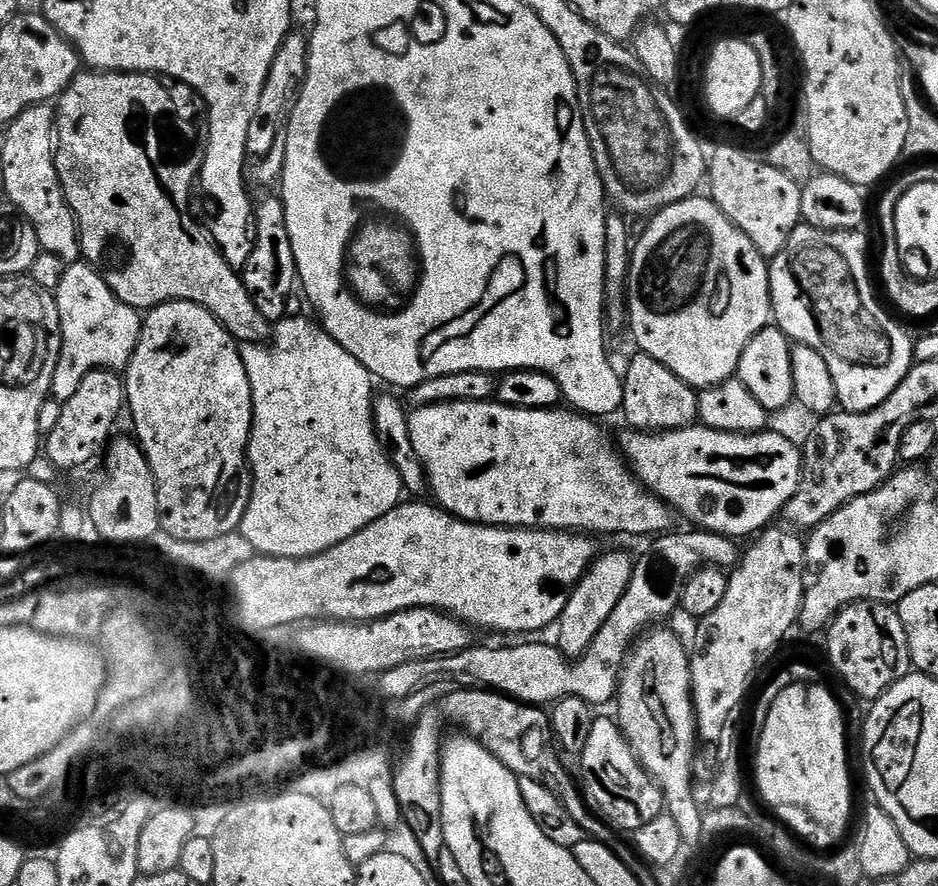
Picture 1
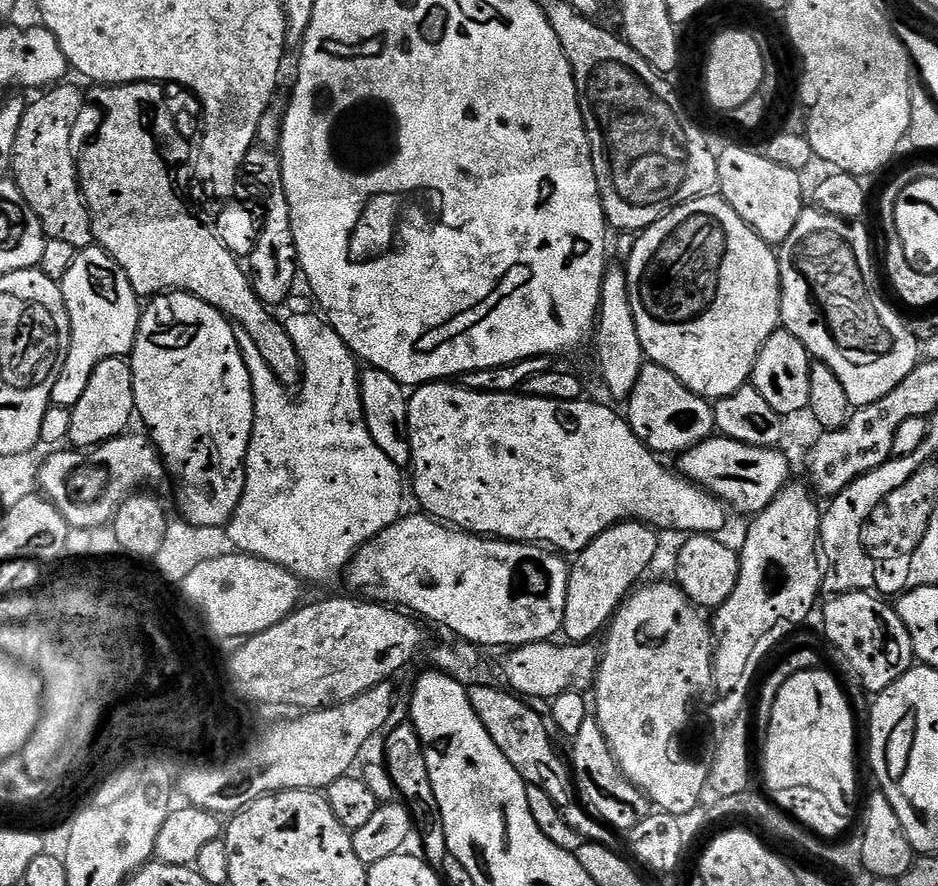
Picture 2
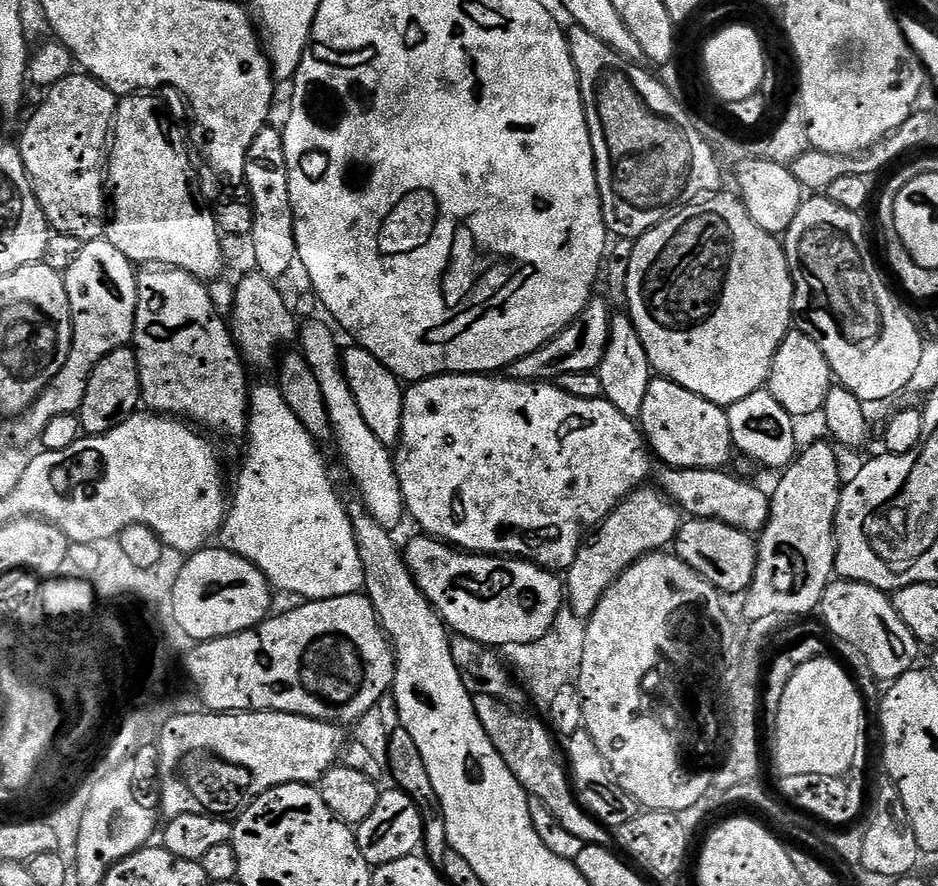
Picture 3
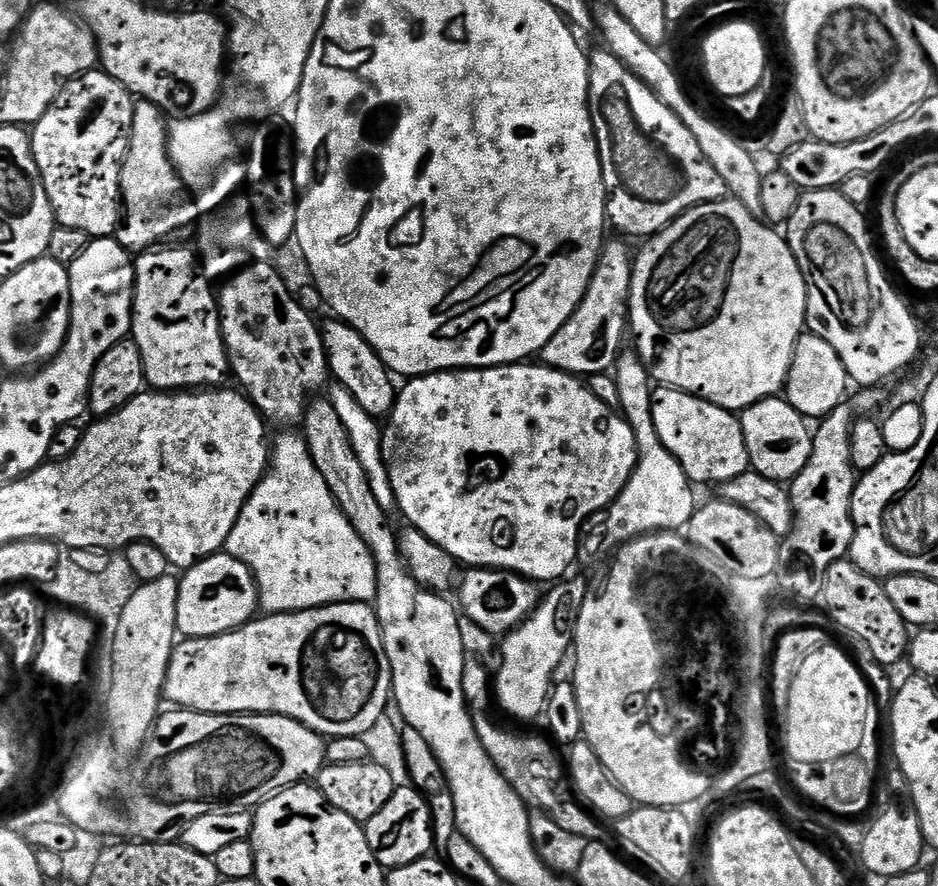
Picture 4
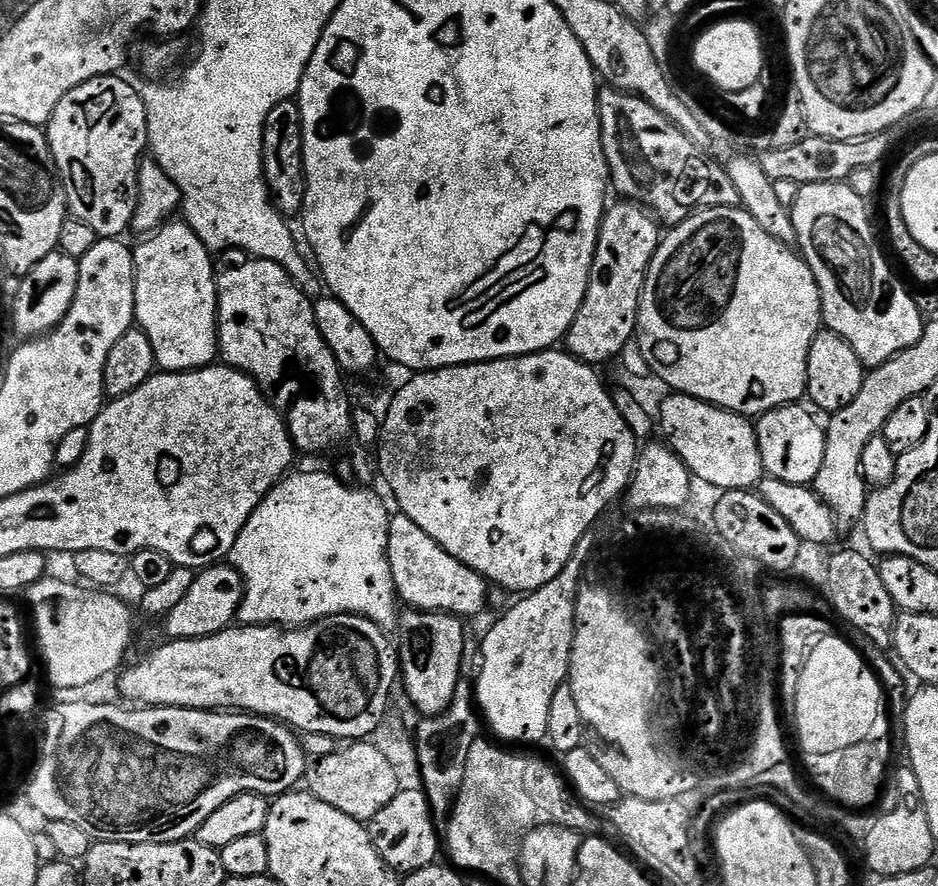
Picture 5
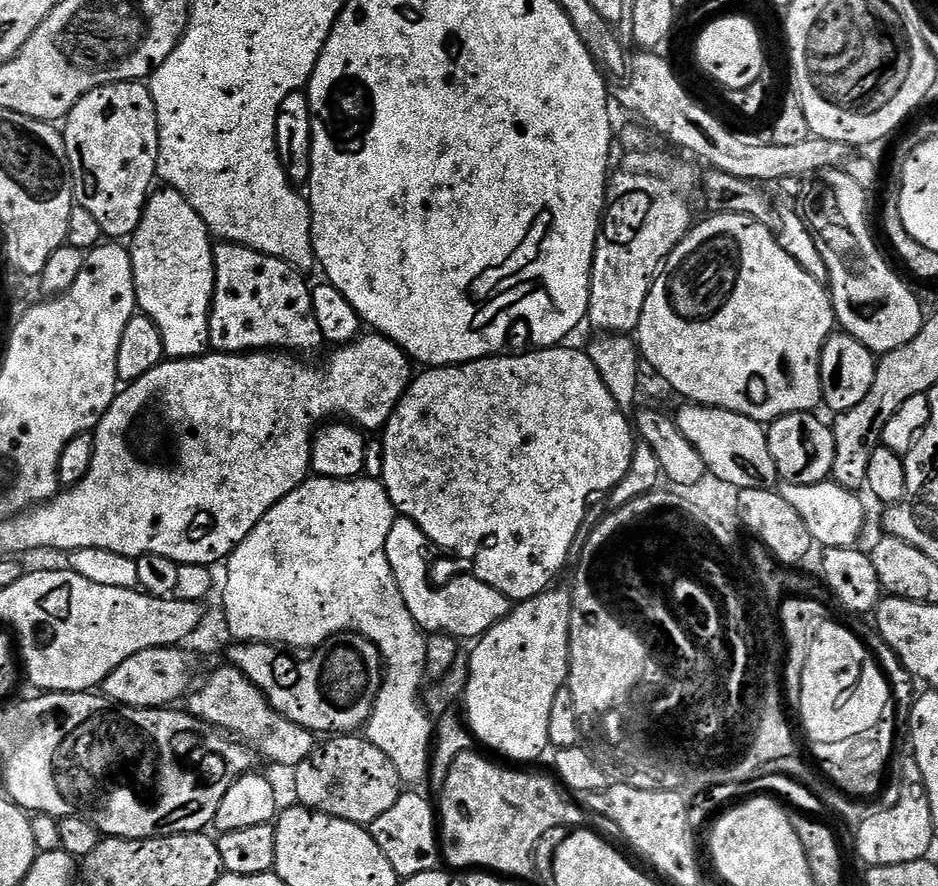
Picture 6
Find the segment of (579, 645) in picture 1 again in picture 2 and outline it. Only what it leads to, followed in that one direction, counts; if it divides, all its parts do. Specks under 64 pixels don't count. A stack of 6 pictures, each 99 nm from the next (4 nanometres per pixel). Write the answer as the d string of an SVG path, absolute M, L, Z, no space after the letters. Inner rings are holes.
M628 520L598 534L598 538L590 542L590 546L575 553L568 570L562 629L569 641L592 642L597 639L596 635L599 637L607 629L620 605L645 579L644 571L655 562L656 551L660 548L659 538L661 539L657 529L639 524L636 520Z

